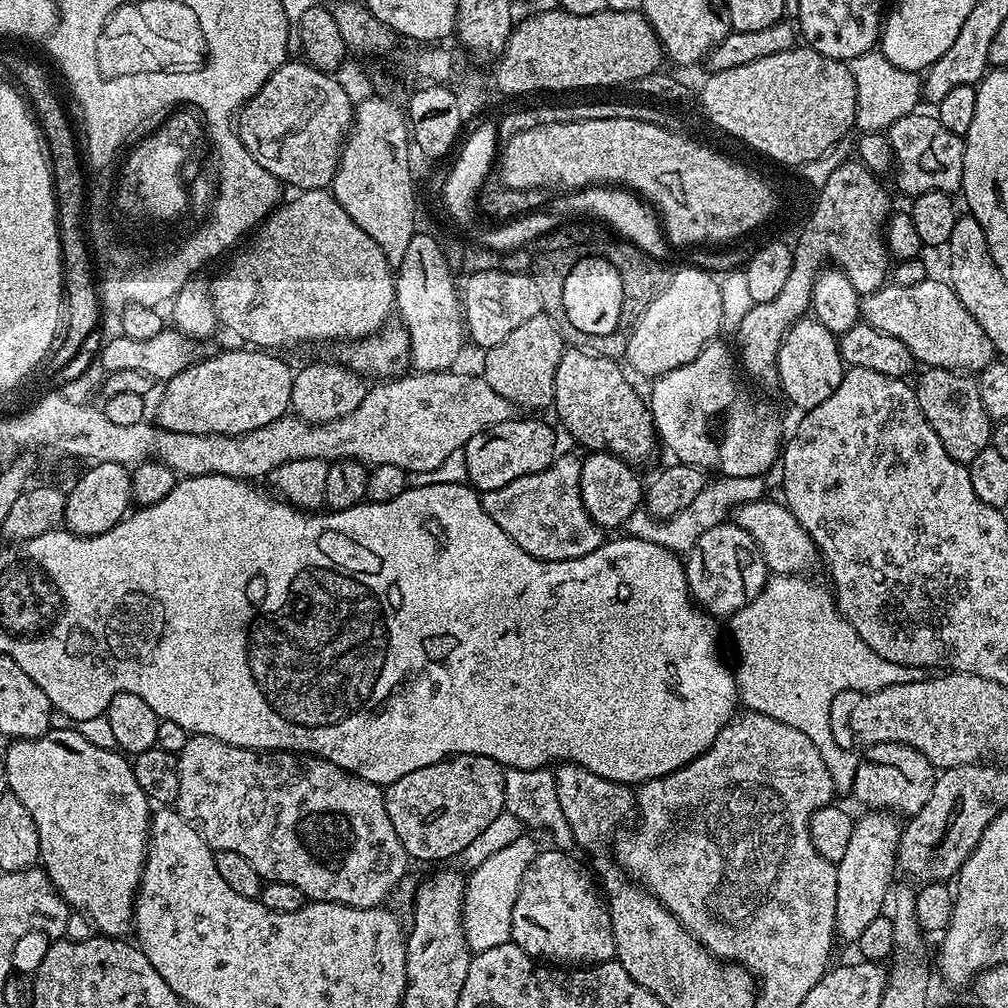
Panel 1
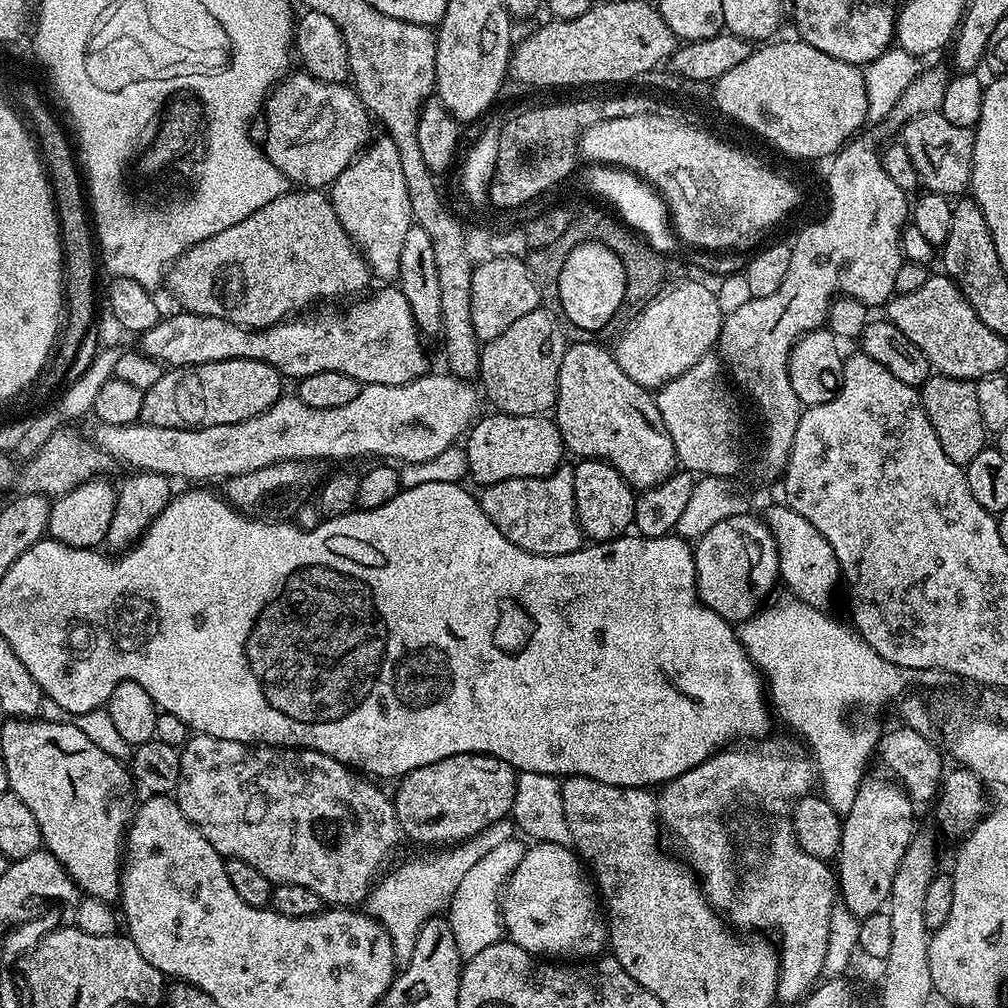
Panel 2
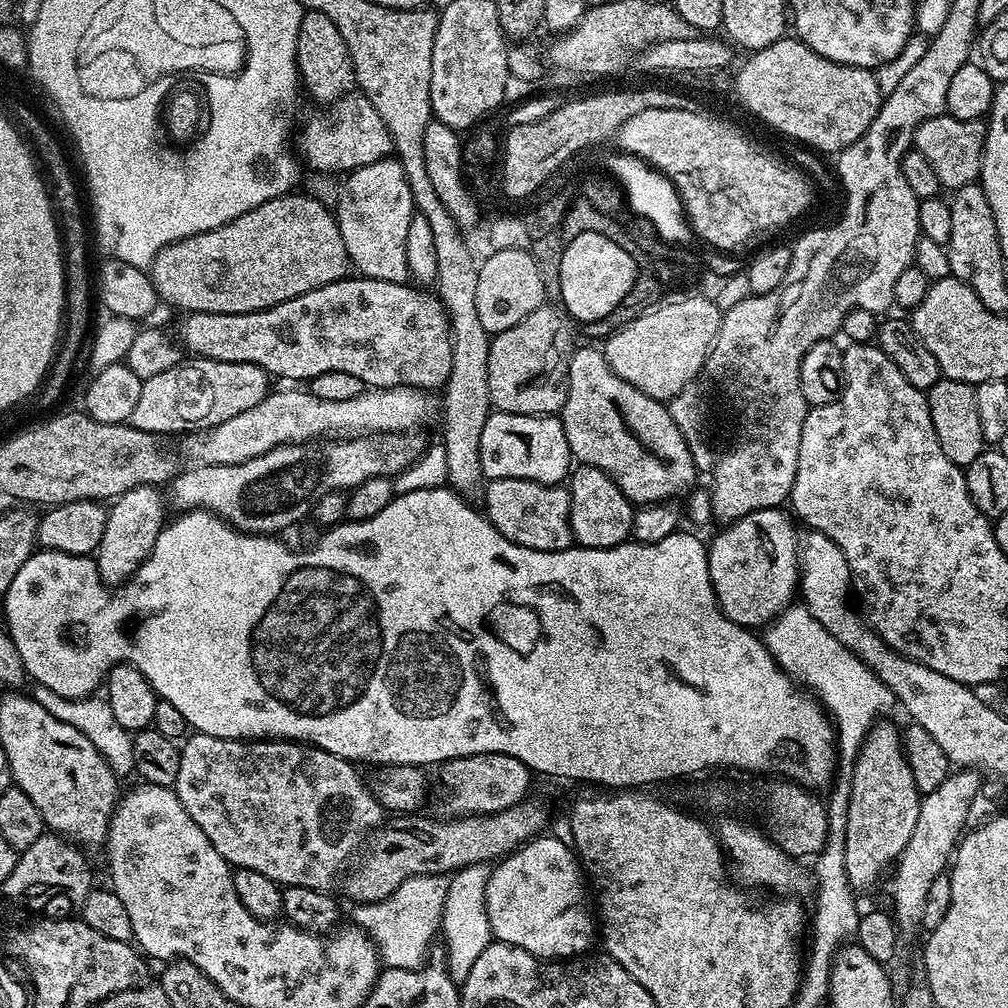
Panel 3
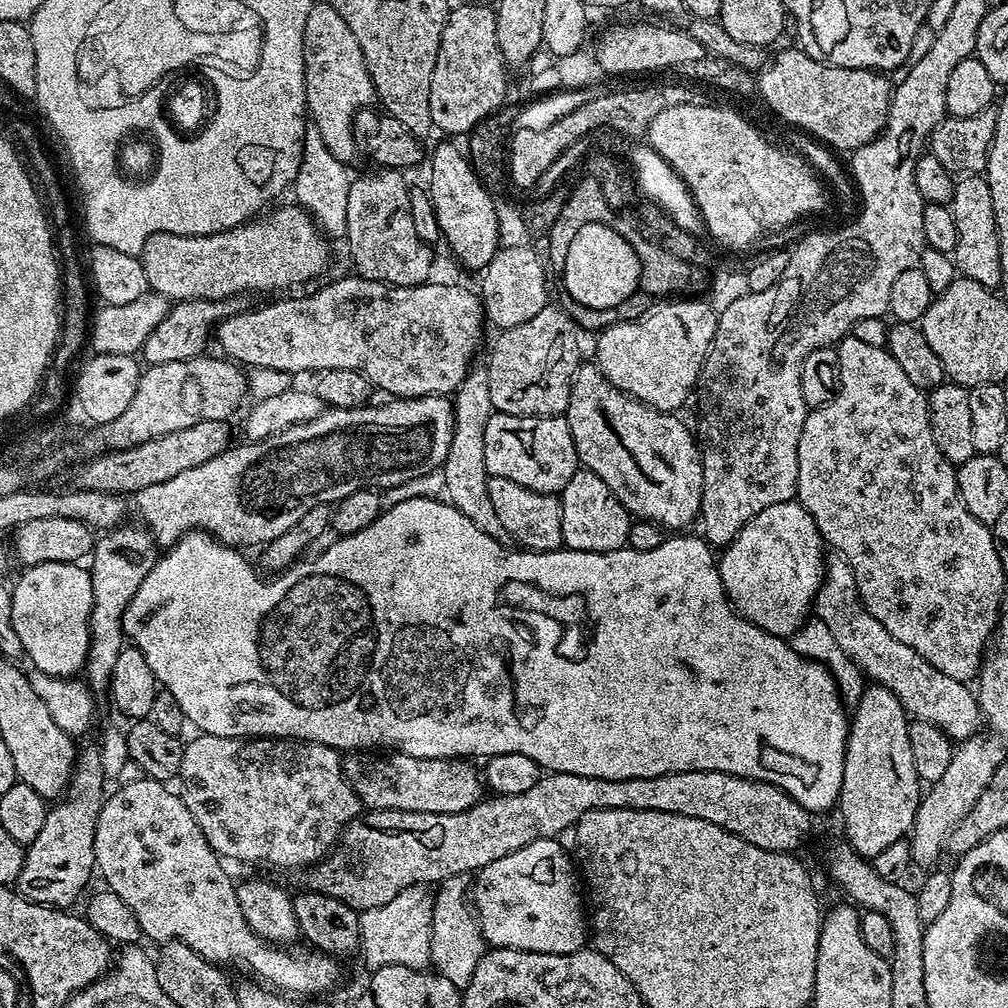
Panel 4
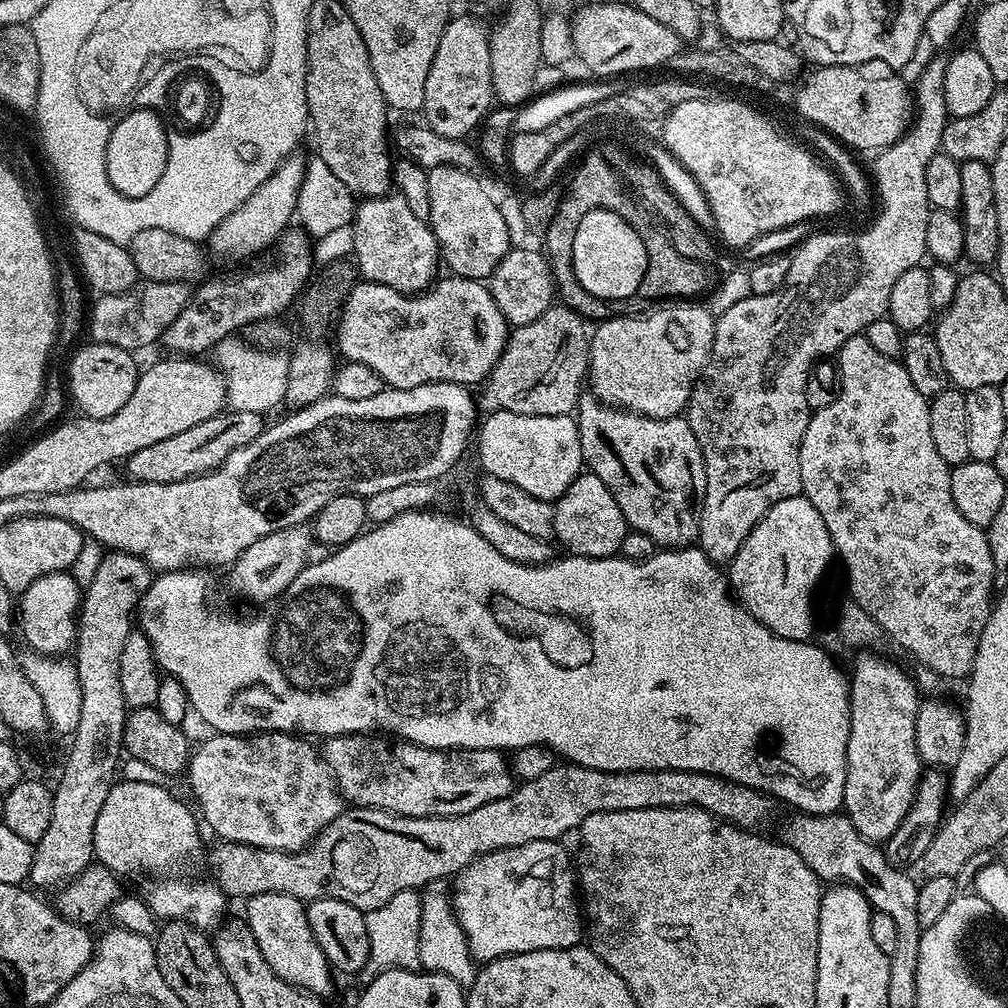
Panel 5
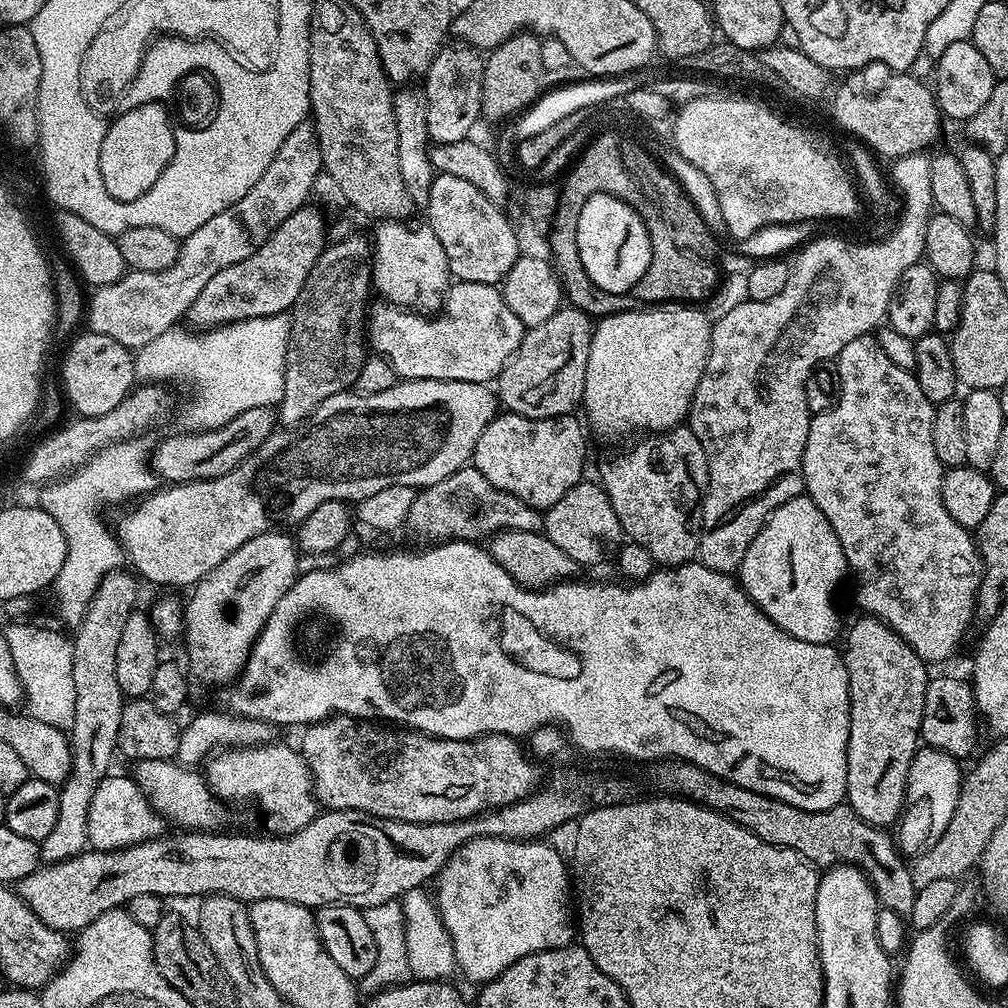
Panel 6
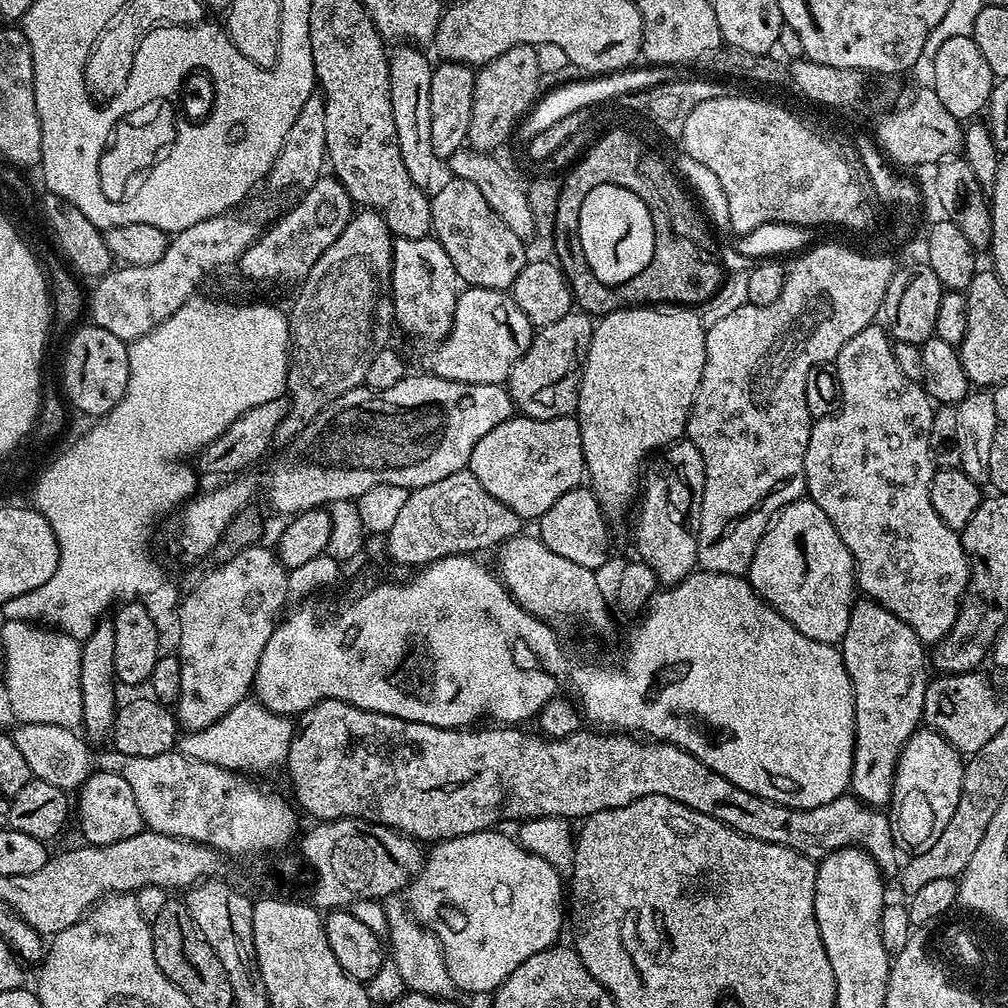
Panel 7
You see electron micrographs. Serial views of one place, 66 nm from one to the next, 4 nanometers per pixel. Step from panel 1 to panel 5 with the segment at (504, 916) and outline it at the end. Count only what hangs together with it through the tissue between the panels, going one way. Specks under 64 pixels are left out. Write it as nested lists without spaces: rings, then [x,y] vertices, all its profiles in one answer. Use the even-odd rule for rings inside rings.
[[[435,880],[432,884],[425,884],[420,892],[420,901],[422,902],[422,926],[418,942],[420,968],[425,972],[437,972],[446,978],[454,978],[454,982],[458,982],[458,986],[465,990],[471,988],[476,980],[478,968],[468,948],[466,934],[457,922],[456,911],[452,908],[449,881]]]

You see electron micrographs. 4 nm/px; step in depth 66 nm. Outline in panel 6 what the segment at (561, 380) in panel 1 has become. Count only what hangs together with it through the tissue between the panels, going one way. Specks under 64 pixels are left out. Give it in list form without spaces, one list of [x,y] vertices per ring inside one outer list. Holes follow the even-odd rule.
[[[677,426],[667,432],[648,434],[645,437],[633,448],[610,457],[600,468],[599,483],[610,498],[610,506],[614,506],[614,514],[618,514],[623,535],[631,543],[650,550],[650,558],[666,568],[693,563],[700,550],[700,523],[704,495],[708,489],[708,463],[702,442],[694,438],[691,428],[687,426]]]

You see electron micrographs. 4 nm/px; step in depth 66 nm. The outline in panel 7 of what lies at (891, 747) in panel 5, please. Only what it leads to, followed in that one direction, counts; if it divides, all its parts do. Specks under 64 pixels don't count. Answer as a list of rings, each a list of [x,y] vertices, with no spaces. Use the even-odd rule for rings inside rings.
[[[860,598],[853,603],[850,622],[842,641],[844,665],[852,683],[854,694],[854,714],[856,715],[856,745],[852,755],[851,795],[863,804],[884,806],[888,799],[893,799],[894,789],[898,784],[900,756],[908,745],[908,739],[921,727],[924,719],[924,699],[930,679],[930,656],[924,641],[902,622],[890,610],[867,598]]]

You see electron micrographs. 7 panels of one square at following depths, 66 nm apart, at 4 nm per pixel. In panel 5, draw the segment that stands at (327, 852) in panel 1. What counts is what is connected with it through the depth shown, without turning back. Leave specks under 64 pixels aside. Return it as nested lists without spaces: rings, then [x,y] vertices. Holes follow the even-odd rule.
[[[261,732],[249,736],[212,734],[209,737],[191,749],[186,777],[188,788],[196,799],[199,819],[206,828],[208,823],[209,830],[220,836],[216,838],[221,841],[279,852],[301,852],[344,811],[346,804],[336,786],[336,779],[328,769],[321,749],[312,745],[315,743],[291,732]]]

